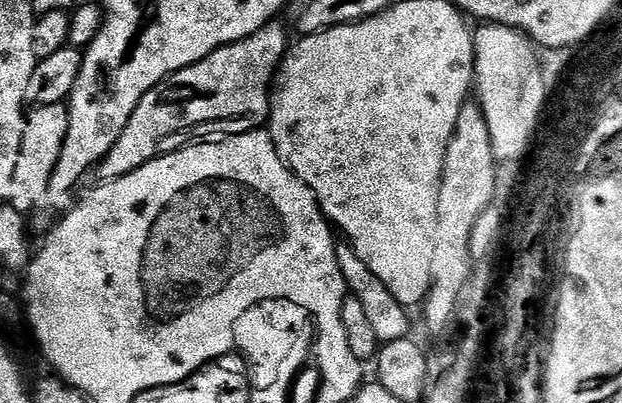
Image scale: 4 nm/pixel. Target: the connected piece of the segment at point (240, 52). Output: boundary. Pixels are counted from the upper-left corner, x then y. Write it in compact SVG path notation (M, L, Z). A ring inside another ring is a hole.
M270 21L266 27L260 27L255 33L251 33L251 37L238 43L228 43L226 47L212 51L203 61L179 69L174 75L168 75L163 82L155 85L155 89L151 89L142 97L139 105L135 105L135 113L131 113L127 125L121 131L119 141L115 141L115 145L97 164L96 178L108 181L123 177L158 155L167 155L178 147L186 146L187 140L241 135L245 131L264 128L269 118L269 97L277 68L280 67L290 43L291 38L289 39L281 21Z

